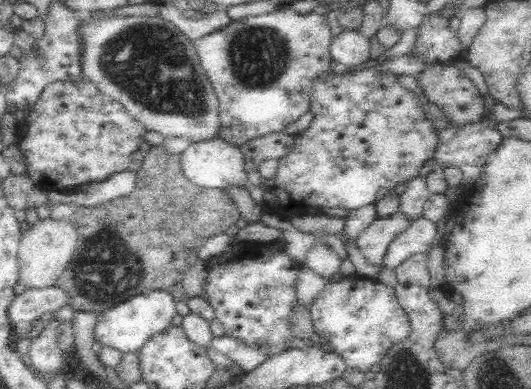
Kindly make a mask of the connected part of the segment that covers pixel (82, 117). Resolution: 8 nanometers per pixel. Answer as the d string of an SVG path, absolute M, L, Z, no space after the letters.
M84 79L47 83L27 116L18 124L18 129L20 139L17 144L26 161L26 174L35 185L48 191L71 191L80 185L98 184L106 181L113 173L124 171L133 153L144 143L143 137L147 131L130 117L122 105L104 95L91 81Z

